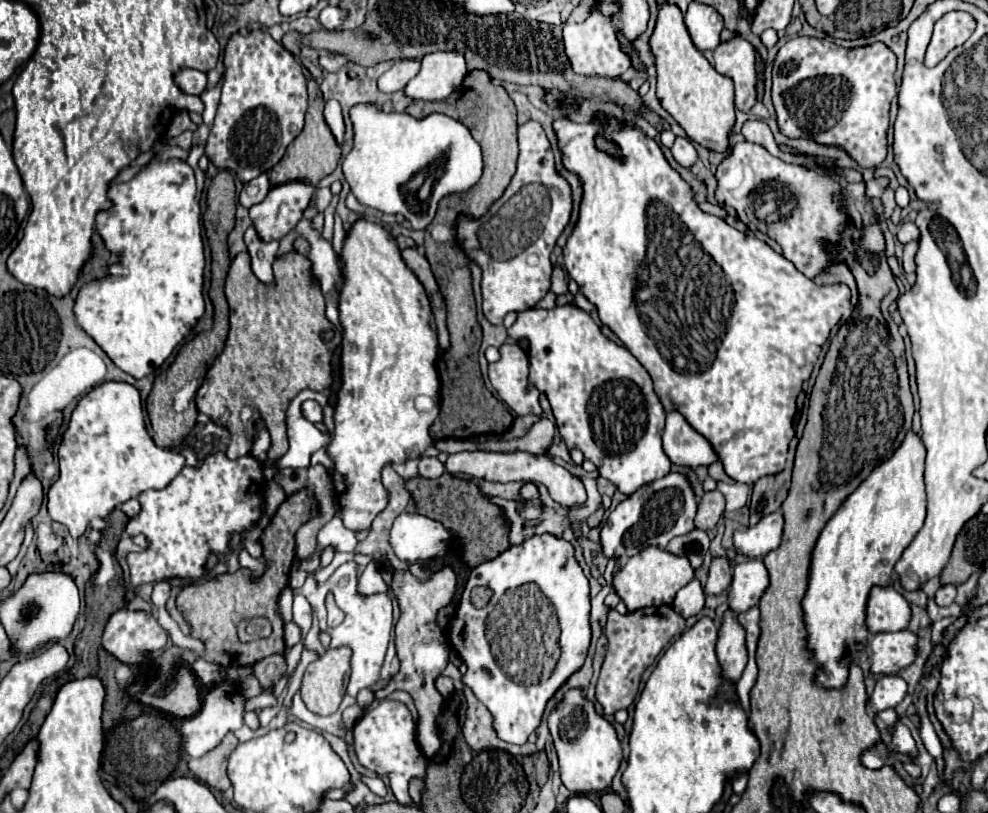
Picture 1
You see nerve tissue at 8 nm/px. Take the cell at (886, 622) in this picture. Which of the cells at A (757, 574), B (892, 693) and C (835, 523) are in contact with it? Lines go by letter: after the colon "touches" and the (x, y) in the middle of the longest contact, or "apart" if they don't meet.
A: apart
B: apart
C: touches (867, 601)

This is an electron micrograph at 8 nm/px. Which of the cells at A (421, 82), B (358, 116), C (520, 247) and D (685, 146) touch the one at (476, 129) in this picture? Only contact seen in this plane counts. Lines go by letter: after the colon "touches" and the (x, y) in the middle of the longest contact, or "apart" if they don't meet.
A: touches (430, 101)
B: touches (469, 132)
C: touches (509, 181)
D: apart

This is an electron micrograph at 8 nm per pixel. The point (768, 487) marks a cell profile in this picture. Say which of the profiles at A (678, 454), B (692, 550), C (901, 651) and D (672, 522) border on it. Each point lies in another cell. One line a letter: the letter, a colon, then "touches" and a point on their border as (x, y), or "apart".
A: apart
B: apart
C: apart
D: apart

